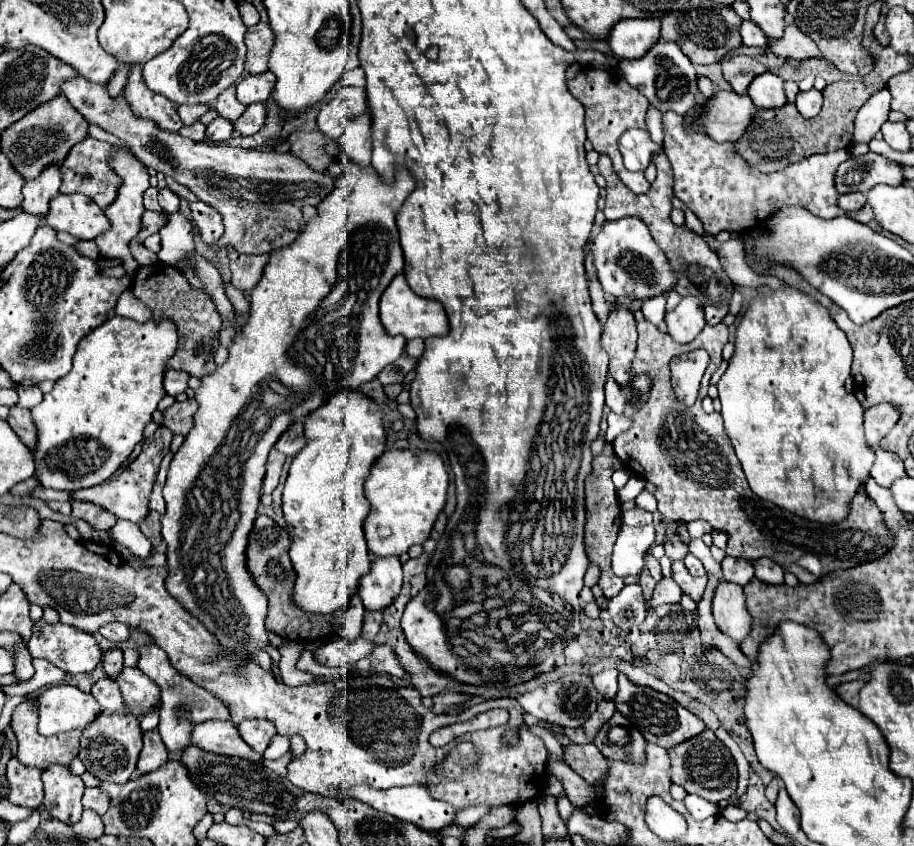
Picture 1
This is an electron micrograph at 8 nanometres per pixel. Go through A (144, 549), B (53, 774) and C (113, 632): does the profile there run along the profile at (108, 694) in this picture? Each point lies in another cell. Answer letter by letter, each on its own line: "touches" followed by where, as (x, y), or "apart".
A: apart
B: apart
C: apart

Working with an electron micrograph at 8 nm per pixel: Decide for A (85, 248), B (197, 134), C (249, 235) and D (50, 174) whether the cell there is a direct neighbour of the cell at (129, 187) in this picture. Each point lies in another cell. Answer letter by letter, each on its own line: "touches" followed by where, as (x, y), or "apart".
A: touches (97, 249)
B: apart
C: touches (138, 159)
D: apart

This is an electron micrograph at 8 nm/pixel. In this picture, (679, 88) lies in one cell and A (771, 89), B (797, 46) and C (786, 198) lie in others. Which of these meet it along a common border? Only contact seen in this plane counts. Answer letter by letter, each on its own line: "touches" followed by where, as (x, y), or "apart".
A: apart
B: apart
C: touches (681, 113)

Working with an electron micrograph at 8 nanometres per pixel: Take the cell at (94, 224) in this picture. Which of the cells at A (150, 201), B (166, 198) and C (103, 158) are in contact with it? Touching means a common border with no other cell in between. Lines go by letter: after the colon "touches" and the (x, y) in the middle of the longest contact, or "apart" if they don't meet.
A: apart
B: apart
C: touches (79, 193)

